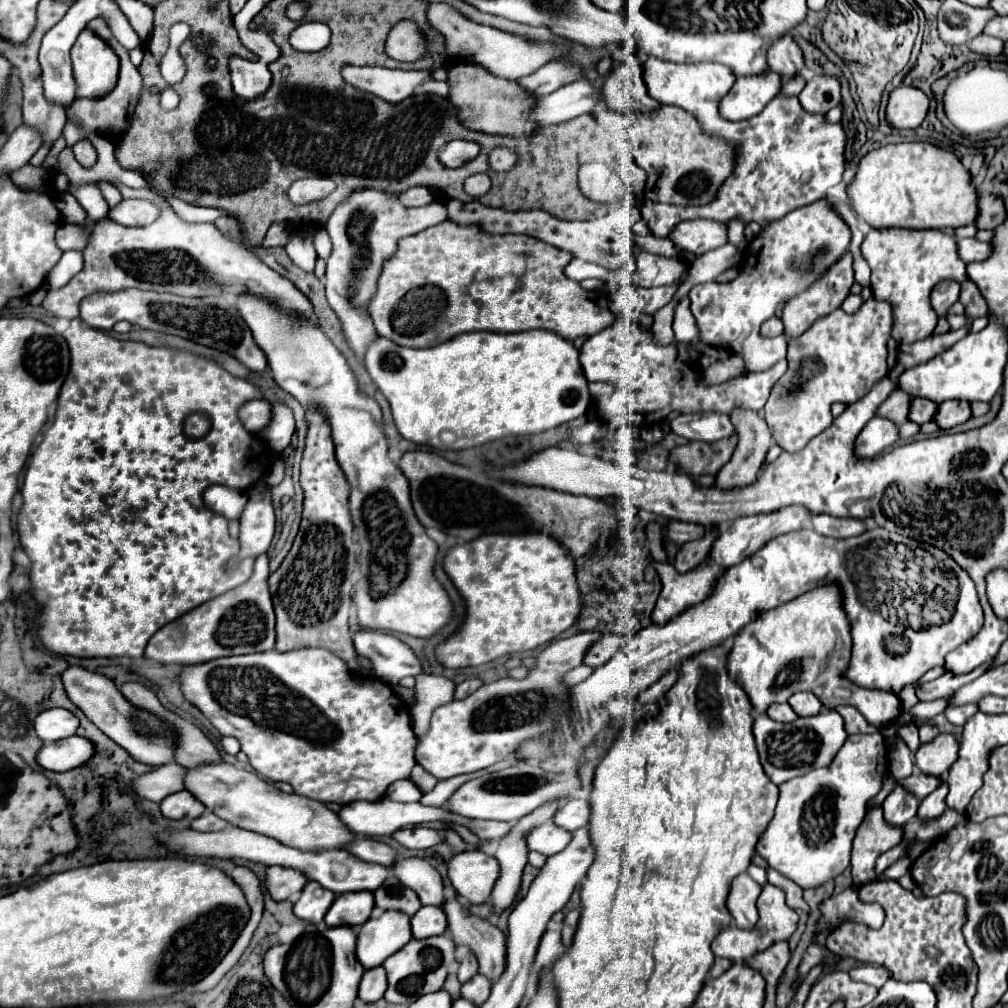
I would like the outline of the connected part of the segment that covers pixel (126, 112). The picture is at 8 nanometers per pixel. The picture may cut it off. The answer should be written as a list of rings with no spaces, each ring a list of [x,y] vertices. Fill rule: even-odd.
[[[97,17],[91,20],[86,28],[91,29],[97,35],[101,35],[119,55],[121,59],[121,71],[119,71],[119,81],[115,85],[115,89],[111,93],[107,93],[105,97],[99,99],[77,99],[69,111],[67,111],[67,125],[63,129],[63,137],[67,141],[67,147],[73,147],[77,141],[87,139],[89,135],[99,135],[105,139],[121,139],[133,121],[135,115],[135,107],[141,101],[141,91],[143,91],[143,77],[139,75],[139,71],[135,69],[135,65],[129,61],[129,51],[113,37],[113,34],[102,17]]]

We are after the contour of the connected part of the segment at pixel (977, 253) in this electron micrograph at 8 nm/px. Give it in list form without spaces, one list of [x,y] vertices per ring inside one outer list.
[[[959,239],[957,245],[959,245],[961,259],[965,259],[967,263],[983,261],[983,259],[987,259],[987,255],[991,255],[991,245],[981,243],[977,239]]]

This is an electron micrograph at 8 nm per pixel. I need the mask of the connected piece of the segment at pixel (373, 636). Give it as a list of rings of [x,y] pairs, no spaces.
[[[361,629],[353,635],[353,645],[361,657],[367,657],[373,663],[375,675],[393,687],[403,677],[415,677],[421,673],[419,659],[403,641],[393,635]]]

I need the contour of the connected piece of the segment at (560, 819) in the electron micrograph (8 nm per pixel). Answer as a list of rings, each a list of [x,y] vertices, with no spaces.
[[[569,799],[553,817],[553,823],[567,829],[575,831],[579,827],[585,827],[589,823],[589,803],[585,799]]]

